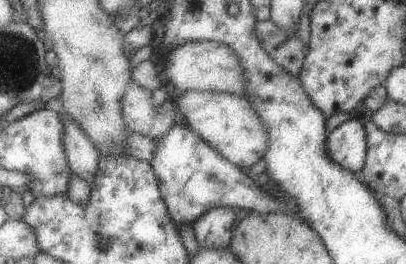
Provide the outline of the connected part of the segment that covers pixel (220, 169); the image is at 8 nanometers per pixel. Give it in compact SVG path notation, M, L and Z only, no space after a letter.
M173 124L169 131L154 141L155 151L149 164L157 178L161 199L167 208L167 215L173 221L175 229L184 224L192 224L206 210L216 207L232 207L234 210L251 210L259 215L283 213L295 215L299 219L301 211L287 210L288 198L273 201L273 197L265 191L257 191L257 185L242 174L238 167L223 159L217 151L209 147L193 130Z

